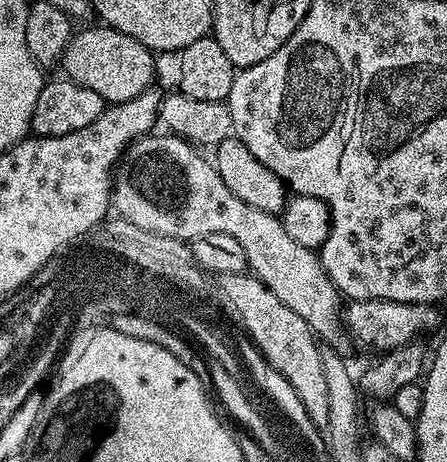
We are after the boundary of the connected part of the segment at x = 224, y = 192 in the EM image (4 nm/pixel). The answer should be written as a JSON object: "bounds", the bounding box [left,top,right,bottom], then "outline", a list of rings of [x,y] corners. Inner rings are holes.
{"bounds":[112,132,342,343],"outline":[[[153,132],[143,138],[136,139],[124,155],[114,171],[112,179],[112,201],[115,213],[125,218],[130,224],[138,224],[147,234],[161,234],[191,240],[198,236],[207,236],[209,232],[226,232],[226,236],[234,236],[238,244],[242,244],[242,252],[246,252],[248,270],[255,274],[286,308],[298,312],[302,320],[312,329],[317,339],[325,343],[339,343],[342,338],[342,295],[335,284],[326,276],[320,263],[320,255],[310,248],[302,248],[298,240],[287,234],[283,221],[270,212],[262,212],[262,208],[250,208],[246,200],[238,200],[226,184],[222,184],[222,176],[218,176],[215,165],[203,158],[201,151],[167,132]]]}

